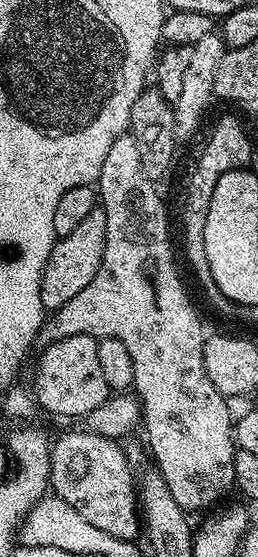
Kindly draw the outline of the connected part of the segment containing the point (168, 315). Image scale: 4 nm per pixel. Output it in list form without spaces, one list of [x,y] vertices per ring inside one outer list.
[[[125,134],[114,138],[114,146],[110,146],[106,154],[106,162],[102,162],[102,174],[98,181],[98,204],[103,208],[106,214],[106,254],[102,254],[102,266],[98,266],[98,274],[94,274],[94,279],[90,281],[90,286],[84,289],[75,298],[70,298],[66,306],[55,309],[45,319],[44,325],[40,327],[38,337],[41,345],[51,344],[54,340],[62,338],[74,338],[74,334],[86,334],[95,336],[97,341],[106,338],[118,338],[118,342],[126,345],[126,350],[130,350],[130,359],[134,361],[134,382],[132,388],[140,401],[142,411],[142,432],[148,439],[148,448],[152,451],[152,456],[156,459],[155,469],[160,471],[166,486],[170,486],[170,494],[174,497],[174,502],[182,506],[184,511],[189,514],[211,509],[219,505],[224,499],[223,496],[228,491],[233,491],[236,482],[236,441],[234,439],[234,415],[228,409],[229,401],[210,382],[210,374],[206,374],[206,362],[204,361],[204,342],[206,331],[200,325],[200,316],[196,313],[196,308],[192,305],[192,300],[188,297],[188,292],[184,289],[184,284],[180,281],[180,272],[176,269],[176,256],[172,253],[172,236],[168,233],[168,208],[164,205],[162,197],[156,193],[157,185],[142,170],[142,158],[138,154],[138,142],[130,135]]]

